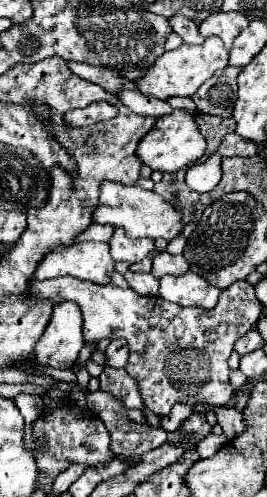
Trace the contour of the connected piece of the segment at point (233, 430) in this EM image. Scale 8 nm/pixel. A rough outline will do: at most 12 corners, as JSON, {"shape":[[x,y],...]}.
{"shape":[[196,404],[198,414],[214,412],[228,440],[246,428],[244,418],[232,406]]}

